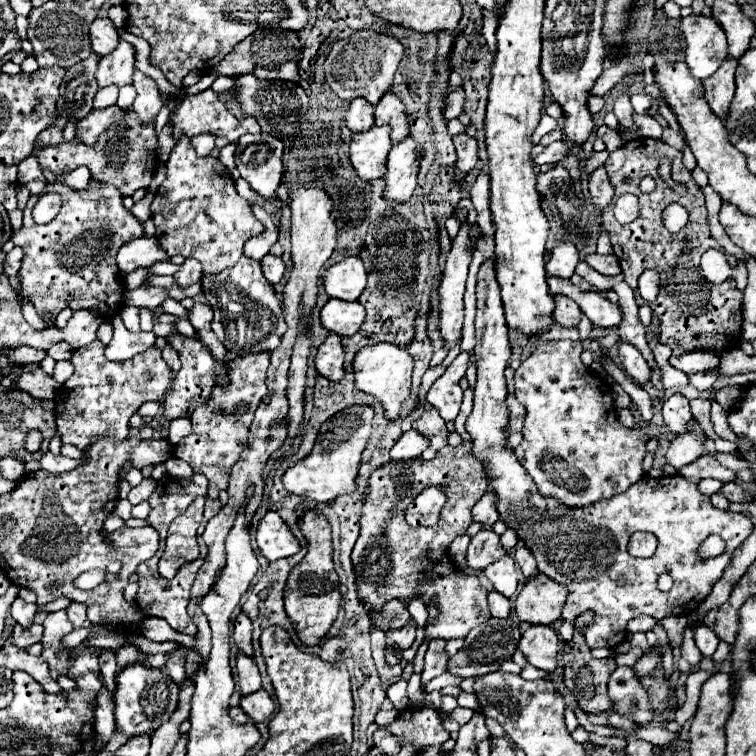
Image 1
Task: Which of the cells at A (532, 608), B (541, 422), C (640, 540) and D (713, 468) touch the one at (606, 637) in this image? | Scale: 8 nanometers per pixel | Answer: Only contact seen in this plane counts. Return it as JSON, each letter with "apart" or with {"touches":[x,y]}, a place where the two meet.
{"A":{"touches":[560,585]},"B":{"touches":[558,498]},"C":{"touches":[645,532]},"D":{"touches":[687,478]}}

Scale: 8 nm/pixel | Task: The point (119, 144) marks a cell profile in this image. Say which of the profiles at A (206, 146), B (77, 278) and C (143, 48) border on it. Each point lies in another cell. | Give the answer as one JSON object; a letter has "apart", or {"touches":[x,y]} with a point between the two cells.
{"A":"apart","B":{"touches":[109,184]},"C":"apart"}

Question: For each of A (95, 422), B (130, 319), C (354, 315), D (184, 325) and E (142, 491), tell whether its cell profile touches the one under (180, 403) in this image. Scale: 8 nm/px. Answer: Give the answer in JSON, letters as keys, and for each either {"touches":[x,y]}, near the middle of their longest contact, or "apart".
{"A":{"touches":[168,388]},"B":"apart","C":"apart","D":{"touches":[186,335]},"E":"apart"}

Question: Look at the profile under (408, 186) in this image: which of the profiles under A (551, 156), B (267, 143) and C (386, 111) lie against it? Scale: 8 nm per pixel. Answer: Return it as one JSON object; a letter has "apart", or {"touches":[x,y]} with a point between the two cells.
{"A":"apart","B":"apart","C":{"touches":[399,142]}}

